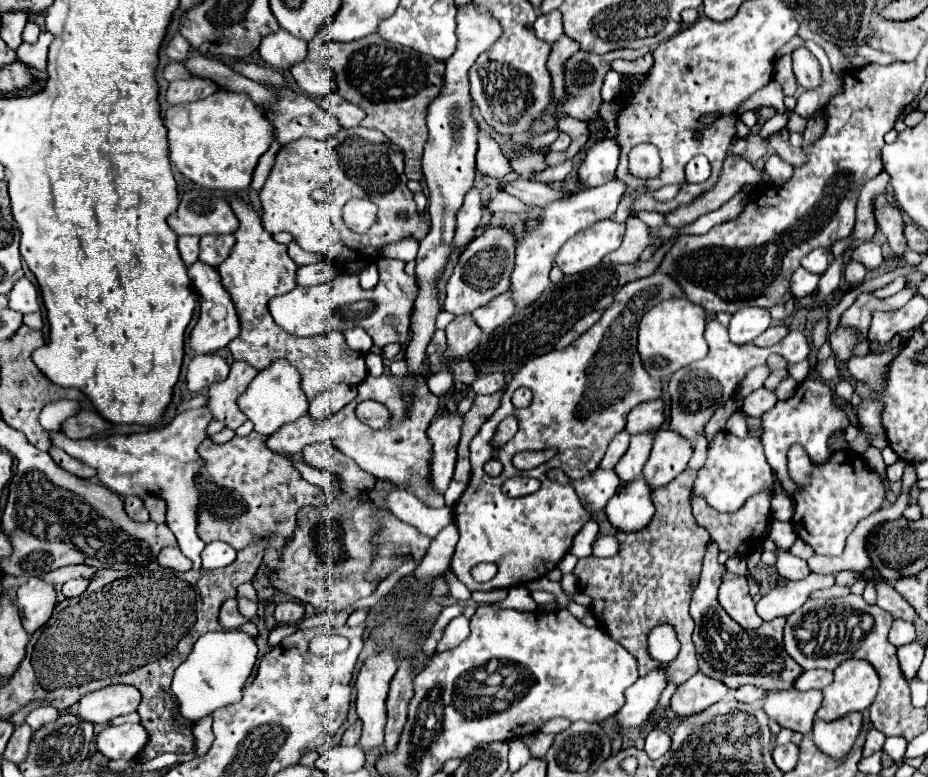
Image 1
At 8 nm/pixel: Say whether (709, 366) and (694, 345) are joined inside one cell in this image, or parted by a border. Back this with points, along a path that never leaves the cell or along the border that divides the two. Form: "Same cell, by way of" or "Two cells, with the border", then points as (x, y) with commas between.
Two cells, with the border (666, 382), (676, 371), (679, 371), (682, 367), (687, 367), (690, 363), (704, 359), (708, 354), (709, 347), (704, 333), (709, 318)

